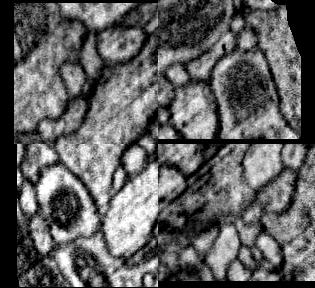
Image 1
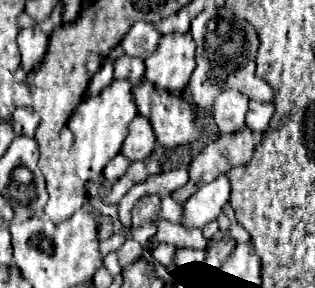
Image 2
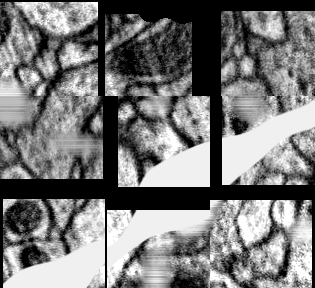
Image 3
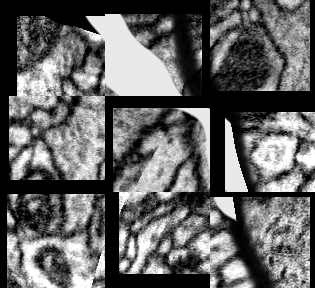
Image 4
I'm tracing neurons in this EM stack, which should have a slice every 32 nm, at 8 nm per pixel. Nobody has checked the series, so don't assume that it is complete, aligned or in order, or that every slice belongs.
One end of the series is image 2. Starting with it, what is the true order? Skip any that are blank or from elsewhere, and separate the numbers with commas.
2, 4, 3, 1

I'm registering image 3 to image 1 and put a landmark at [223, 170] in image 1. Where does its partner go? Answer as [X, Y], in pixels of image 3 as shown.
[216, 230]

